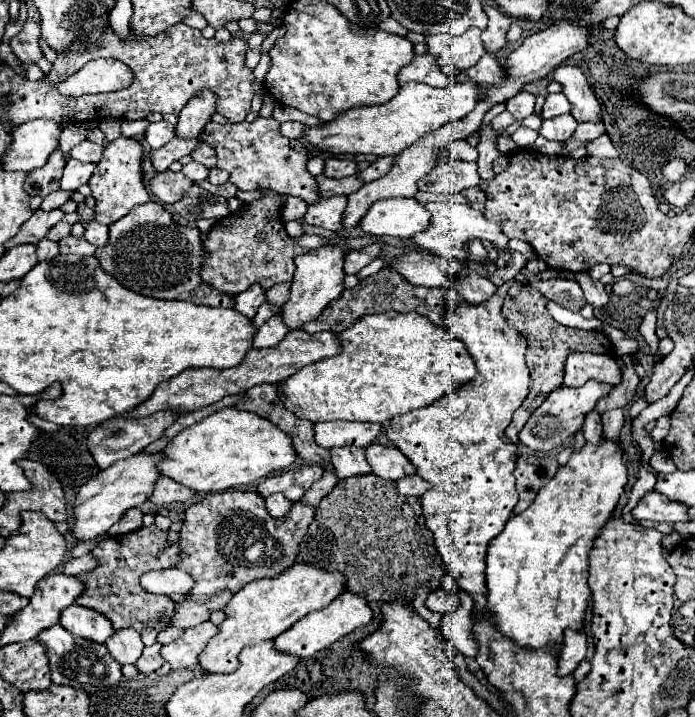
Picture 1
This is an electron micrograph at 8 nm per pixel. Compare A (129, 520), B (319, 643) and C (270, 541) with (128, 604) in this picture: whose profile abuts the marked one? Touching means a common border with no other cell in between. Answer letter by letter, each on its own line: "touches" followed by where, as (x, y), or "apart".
A: touches (126, 533)
B: apart
C: touches (178, 554)

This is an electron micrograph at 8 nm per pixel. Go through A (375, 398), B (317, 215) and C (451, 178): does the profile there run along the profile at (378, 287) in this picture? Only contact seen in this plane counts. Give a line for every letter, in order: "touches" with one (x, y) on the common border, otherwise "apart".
A: touches (393, 311)
B: apart
C: apart

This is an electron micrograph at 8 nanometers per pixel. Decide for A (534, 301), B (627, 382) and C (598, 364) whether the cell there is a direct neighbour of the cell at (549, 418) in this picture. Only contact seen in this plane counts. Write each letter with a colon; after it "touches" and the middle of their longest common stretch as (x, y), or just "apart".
A: touches (535, 409)
B: touches (603, 395)
C: touches (588, 381)

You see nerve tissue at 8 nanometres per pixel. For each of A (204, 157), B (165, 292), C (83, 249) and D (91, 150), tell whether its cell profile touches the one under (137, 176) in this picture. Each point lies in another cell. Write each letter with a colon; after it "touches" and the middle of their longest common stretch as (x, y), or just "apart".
A: apart
B: touches (129, 212)
C: apart
D: touches (100, 157)

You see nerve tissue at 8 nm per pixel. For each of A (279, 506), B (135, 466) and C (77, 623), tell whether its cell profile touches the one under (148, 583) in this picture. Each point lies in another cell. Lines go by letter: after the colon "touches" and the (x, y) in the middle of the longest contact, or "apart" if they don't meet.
A: apart
B: apart
C: apart

